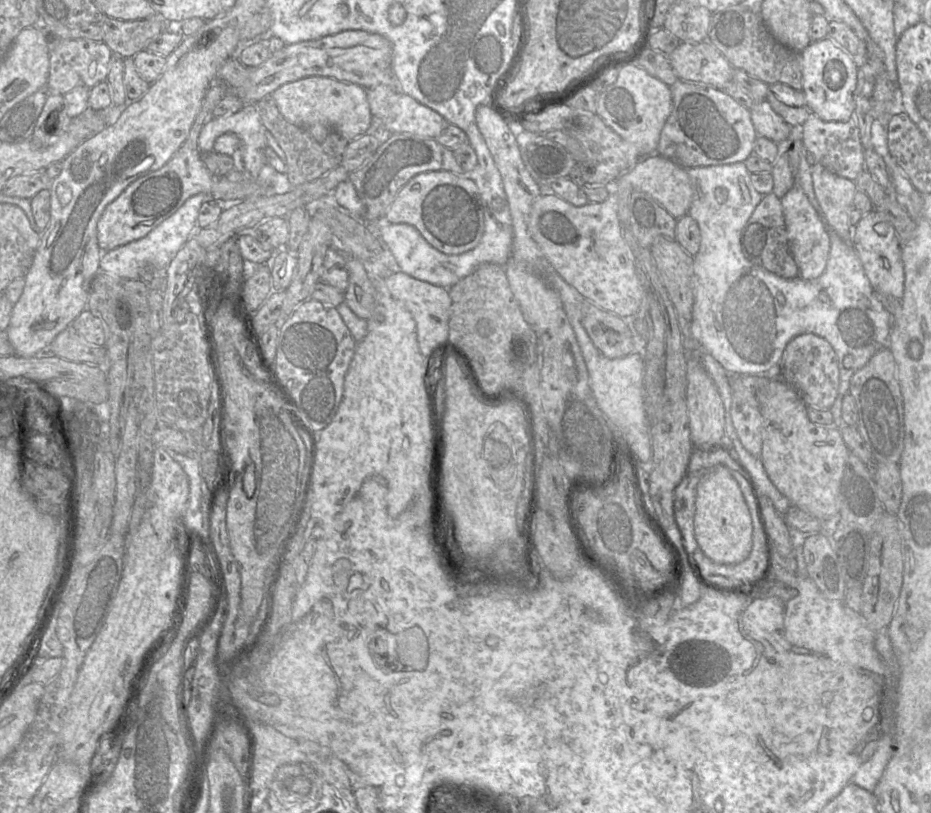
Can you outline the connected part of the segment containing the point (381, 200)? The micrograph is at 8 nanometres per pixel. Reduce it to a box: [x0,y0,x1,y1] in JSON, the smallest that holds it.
[349,133,469,222]

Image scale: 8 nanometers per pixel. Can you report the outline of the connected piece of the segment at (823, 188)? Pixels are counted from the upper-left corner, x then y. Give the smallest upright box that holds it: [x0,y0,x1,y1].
[812,164,858,242]

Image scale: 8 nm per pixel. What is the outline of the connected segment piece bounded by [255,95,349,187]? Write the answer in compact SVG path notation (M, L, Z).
M271 95L255 103L263 126L274 136L285 152L287 178L293 187L314 181L341 165L349 141L332 130L323 141L317 141L305 129L288 122L280 113Z

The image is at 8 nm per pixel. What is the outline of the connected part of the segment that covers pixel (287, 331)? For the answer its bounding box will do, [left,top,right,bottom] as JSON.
[273,299,357,431]

